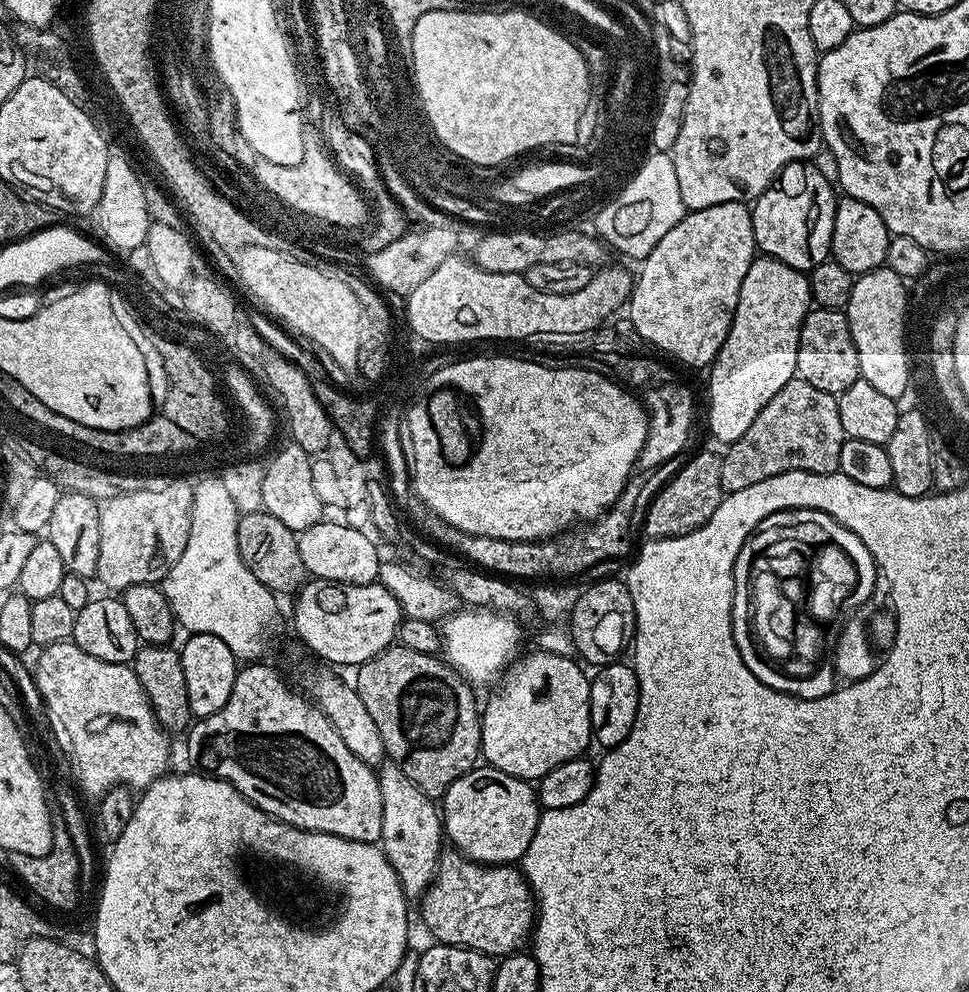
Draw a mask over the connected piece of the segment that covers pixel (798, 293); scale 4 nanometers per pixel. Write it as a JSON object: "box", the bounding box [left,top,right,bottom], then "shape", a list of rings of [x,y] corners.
{"box":[707,255,812,446],"shape":[[[757,255],[750,270],[746,270],[746,278],[742,278],[738,306],[734,310],[726,342],[722,342],[707,373],[708,428],[721,440],[721,445],[727,446],[742,438],[750,422],[758,418],[758,410],[762,410],[762,406],[766,406],[766,402],[770,402],[770,398],[774,398],[774,394],[778,394],[778,390],[782,390],[782,386],[796,376],[800,327],[812,307],[812,295],[805,273],[794,266],[786,266],[786,262],[775,260],[773,256]]]}

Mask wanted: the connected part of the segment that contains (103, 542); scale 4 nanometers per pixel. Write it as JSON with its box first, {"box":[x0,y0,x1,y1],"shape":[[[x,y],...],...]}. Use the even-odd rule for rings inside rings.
{"box":[97,478,193,590],"shape":[[[184,478],[173,479],[176,481],[165,488],[146,486],[137,493],[122,494],[121,497],[110,498],[100,504],[97,581],[101,580],[108,588],[123,590],[131,584],[159,585],[168,577],[174,562],[178,562],[178,558],[182,558],[182,550],[186,550],[186,538],[190,538],[193,485],[180,479]]]}

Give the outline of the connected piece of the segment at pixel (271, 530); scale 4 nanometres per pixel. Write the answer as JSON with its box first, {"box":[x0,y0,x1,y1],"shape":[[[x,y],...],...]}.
{"box":[238,511,309,594],"shape":[[[245,511],[238,522],[238,554],[242,562],[274,594],[280,592],[299,593],[309,579],[306,566],[302,562],[302,554],[298,554],[297,533],[291,532],[274,514],[266,511]]]}

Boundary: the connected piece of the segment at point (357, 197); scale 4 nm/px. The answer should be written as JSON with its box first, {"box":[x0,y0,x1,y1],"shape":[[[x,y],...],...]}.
{"box":[250,148,367,228],"shape":[[[310,148],[305,151],[303,162],[296,167],[278,166],[268,159],[259,159],[258,166],[252,166],[250,171],[261,187],[290,206],[294,212],[301,215],[304,213],[340,228],[354,228],[365,218],[367,221],[367,201],[365,204],[359,189],[341,171],[335,169],[329,159],[326,160],[318,151]]]}

